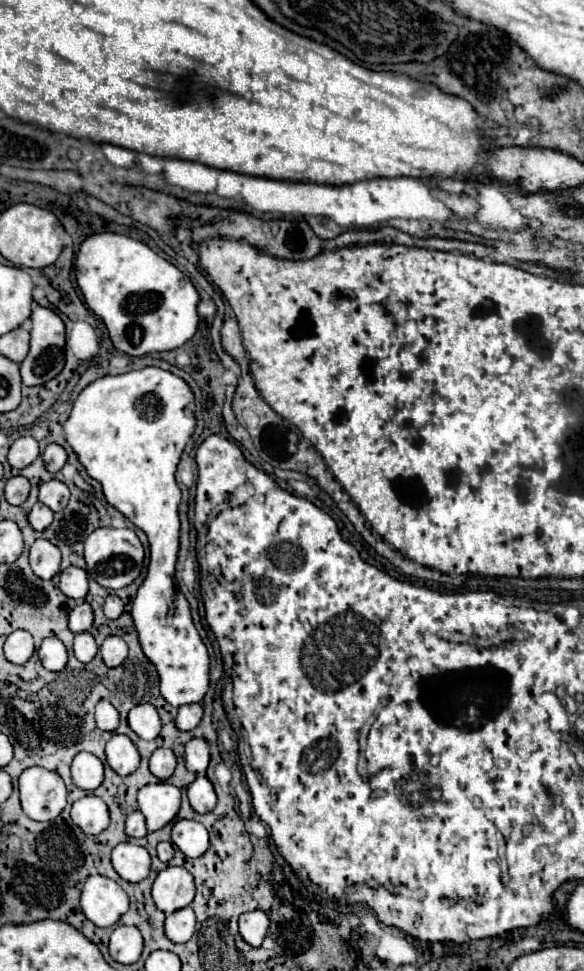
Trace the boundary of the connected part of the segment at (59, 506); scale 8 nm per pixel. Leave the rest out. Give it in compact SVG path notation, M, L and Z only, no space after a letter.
M50 480L50 482L44 482L40 486L40 502L46 504L52 512L60 512L66 508L68 504L68 498L70 498L70 490L64 482L60 480Z

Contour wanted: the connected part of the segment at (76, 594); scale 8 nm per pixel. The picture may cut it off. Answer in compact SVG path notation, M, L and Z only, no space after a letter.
M78 566L66 568L64 572L60 572L60 590L70 598L86 598L88 574Z

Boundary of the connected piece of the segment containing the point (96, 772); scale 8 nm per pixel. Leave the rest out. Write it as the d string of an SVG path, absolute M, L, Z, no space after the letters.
M80 752L74 758L70 770L72 770L74 784L88 792L96 790L104 780L104 764L90 752Z

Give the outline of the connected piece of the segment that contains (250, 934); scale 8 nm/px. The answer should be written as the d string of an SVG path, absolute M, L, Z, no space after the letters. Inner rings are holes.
M262 910L244 912L240 916L240 934L250 946L262 944L262 940L266 938L268 926L270 926L270 920L268 920L266 912L262 912Z

